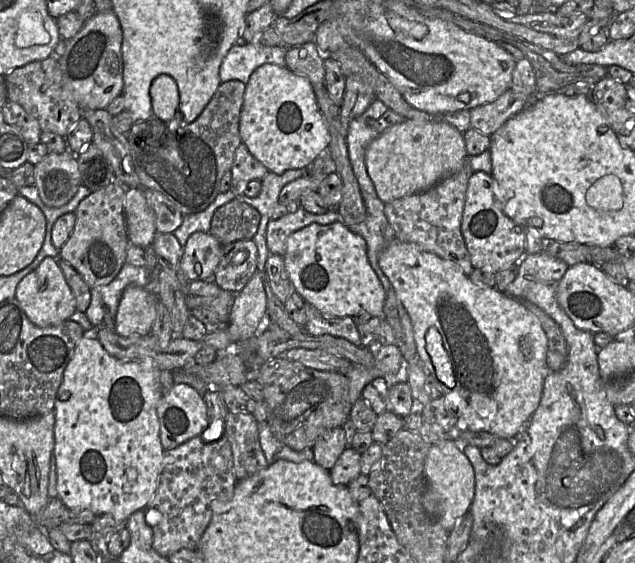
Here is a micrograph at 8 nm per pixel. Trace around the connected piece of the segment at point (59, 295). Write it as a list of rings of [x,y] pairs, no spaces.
[[[46,257],[39,266],[27,274],[17,285],[18,300],[28,319],[41,328],[61,324],[77,310],[75,297],[58,264],[58,258]]]

